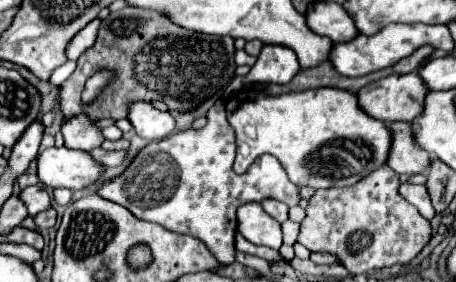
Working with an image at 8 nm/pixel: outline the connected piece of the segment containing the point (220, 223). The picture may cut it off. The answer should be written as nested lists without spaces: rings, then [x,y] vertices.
[[[217,98],[215,104],[207,112],[207,124],[201,130],[185,130],[175,132],[163,140],[149,142],[145,148],[139,150],[139,154],[131,160],[129,168],[119,174],[117,178],[105,180],[97,194],[105,200],[111,200],[115,204],[125,206],[135,218],[157,222],[173,232],[179,234],[191,234],[199,240],[203,240],[215,258],[221,264],[233,264],[235,262],[235,230],[237,230],[237,208],[247,202],[263,202],[265,198],[275,198],[279,202],[285,202],[287,206],[299,204],[299,188],[289,182],[285,176],[285,170],[273,156],[265,154],[257,158],[255,164],[245,174],[233,172],[233,160],[236,157],[237,146],[235,143],[235,130],[229,126],[225,118],[225,104],[223,98]]]

